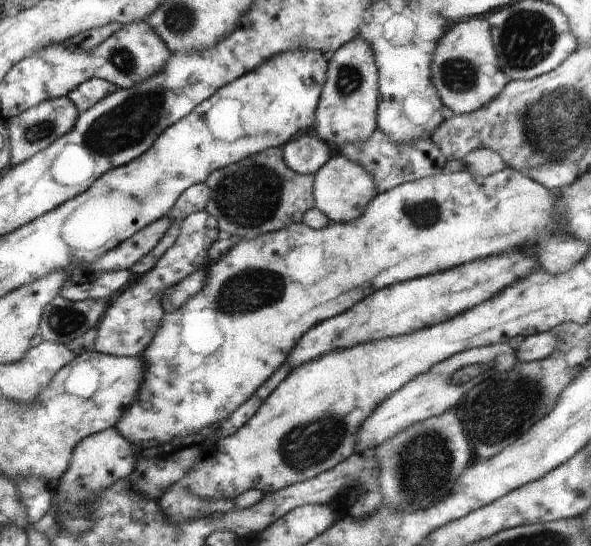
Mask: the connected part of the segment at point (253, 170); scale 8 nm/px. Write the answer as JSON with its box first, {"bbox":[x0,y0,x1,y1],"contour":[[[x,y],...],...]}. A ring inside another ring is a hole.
{"bbox":[205,147,315,239],"contour":[[[281,147],[269,148],[212,172],[205,182],[211,192],[205,209],[216,218],[219,230],[240,239],[250,239],[264,233],[276,232],[292,223],[302,223],[305,212],[315,207],[313,182],[314,175],[300,175],[286,166]]]}

